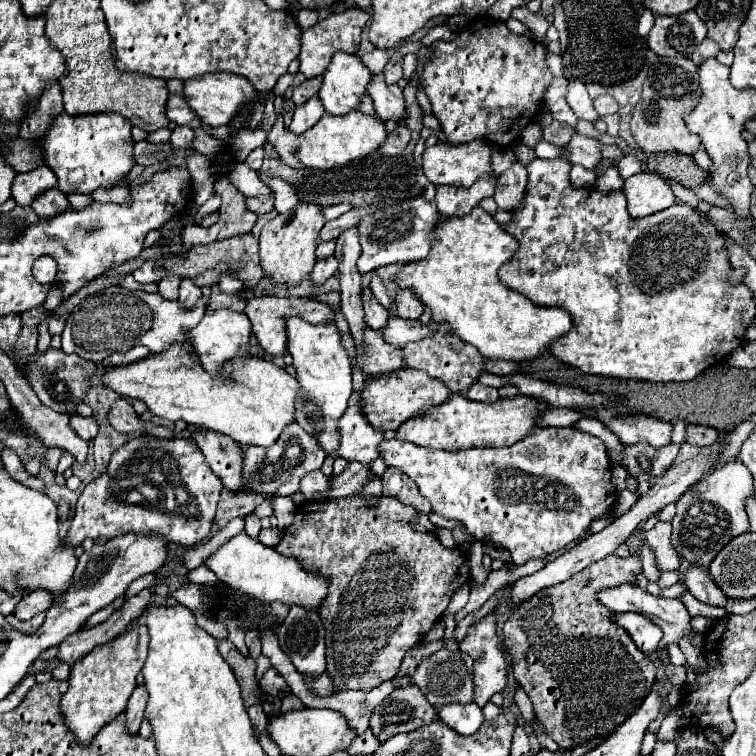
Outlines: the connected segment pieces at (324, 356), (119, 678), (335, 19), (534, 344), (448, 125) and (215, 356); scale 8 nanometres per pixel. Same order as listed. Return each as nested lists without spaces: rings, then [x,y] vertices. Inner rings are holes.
[[[287,318],[287,352],[293,356],[293,366],[299,378],[299,400],[297,422],[319,442],[327,456],[337,456],[339,450],[339,430],[337,422],[347,410],[347,400],[353,392],[351,388],[351,362],[341,346],[341,336],[337,326],[331,322],[327,326],[313,326],[301,318]]]
[[[135,626],[115,636],[113,640],[95,646],[95,650],[91,650],[73,664],[69,676],[69,690],[61,698],[61,712],[65,714],[67,726],[75,732],[81,744],[87,744],[87,740],[91,740],[91,736],[95,736],[95,732],[99,732],[99,728],[107,724],[107,720],[115,718],[119,712],[125,710],[127,700],[137,684],[137,674],[145,664],[147,644],[147,628]]]
[[[349,8],[343,12],[333,12],[327,18],[319,20],[315,26],[303,30],[301,34],[301,54],[299,54],[299,72],[305,78],[315,78],[321,76],[325,72],[325,68],[331,62],[331,56],[335,52],[349,52],[349,54],[357,54],[359,50],[359,40],[361,40],[361,30],[369,20],[369,12],[361,10],[361,8]]]
[[[475,206],[467,216],[445,218],[443,224],[437,228],[437,240],[431,254],[423,260],[405,264],[395,274],[395,282],[403,288],[413,288],[421,302],[431,308],[431,316],[435,322],[447,322],[463,342],[475,346],[485,358],[529,362],[531,358],[547,352],[555,340],[569,332],[573,326],[573,318],[563,308],[545,308],[533,304],[529,298],[511,290],[499,280],[499,268],[513,260],[517,248],[519,242],[515,240],[515,236],[505,232],[489,212]]]
[[[497,20],[475,30],[459,32],[453,42],[435,42],[433,60],[423,70],[423,90],[431,100],[433,116],[451,144],[485,138],[495,146],[511,146],[525,126],[535,122],[545,92],[553,80],[547,66],[547,48],[527,36],[513,34]]]
[[[217,310],[213,314],[205,314],[203,320],[197,324],[197,328],[191,330],[191,340],[195,350],[201,356],[203,368],[211,376],[225,376],[231,380],[229,374],[223,374],[223,364],[237,358],[237,356],[251,356],[251,322],[245,314],[233,312],[233,310]]]

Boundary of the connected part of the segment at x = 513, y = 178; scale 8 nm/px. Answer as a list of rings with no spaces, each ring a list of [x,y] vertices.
[[[521,162],[515,164],[511,170],[503,172],[499,176],[499,180],[503,180],[505,186],[495,188],[495,202],[499,204],[501,210],[509,210],[509,212],[519,210],[523,200],[525,200],[525,194],[527,194],[527,170],[525,170],[525,166]]]

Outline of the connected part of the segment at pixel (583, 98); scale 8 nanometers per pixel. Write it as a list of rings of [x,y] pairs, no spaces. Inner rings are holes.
[[[571,80],[569,82],[567,102],[573,108],[573,112],[577,114],[577,118],[583,118],[583,120],[589,120],[589,122],[599,120],[599,114],[595,112],[593,102],[591,102],[591,98],[589,98],[587,88],[585,88],[583,82],[579,82],[579,80]]]

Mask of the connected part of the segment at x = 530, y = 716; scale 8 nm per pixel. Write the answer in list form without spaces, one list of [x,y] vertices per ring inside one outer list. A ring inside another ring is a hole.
[[[519,688],[519,690],[515,692],[515,704],[517,704],[521,716],[525,718],[525,722],[531,724],[531,728],[533,728],[533,726],[535,726],[535,724],[533,724],[533,722],[535,722],[535,712],[533,712],[533,704],[531,704],[529,696],[523,692],[523,688]]]

